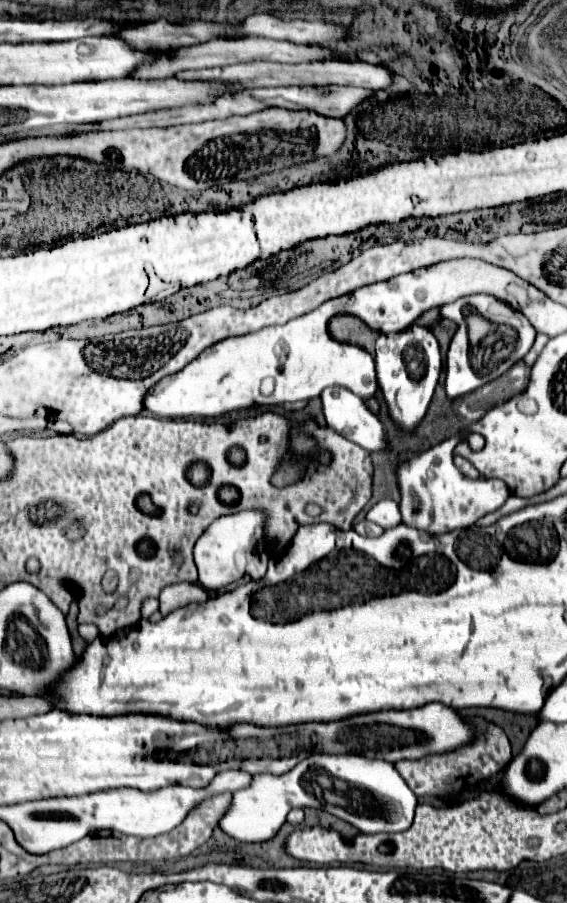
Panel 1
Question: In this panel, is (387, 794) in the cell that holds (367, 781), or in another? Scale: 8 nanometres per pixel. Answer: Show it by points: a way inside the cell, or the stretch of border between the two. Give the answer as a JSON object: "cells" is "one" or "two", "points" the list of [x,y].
{"cells":"one","points":[[378,784]]}

